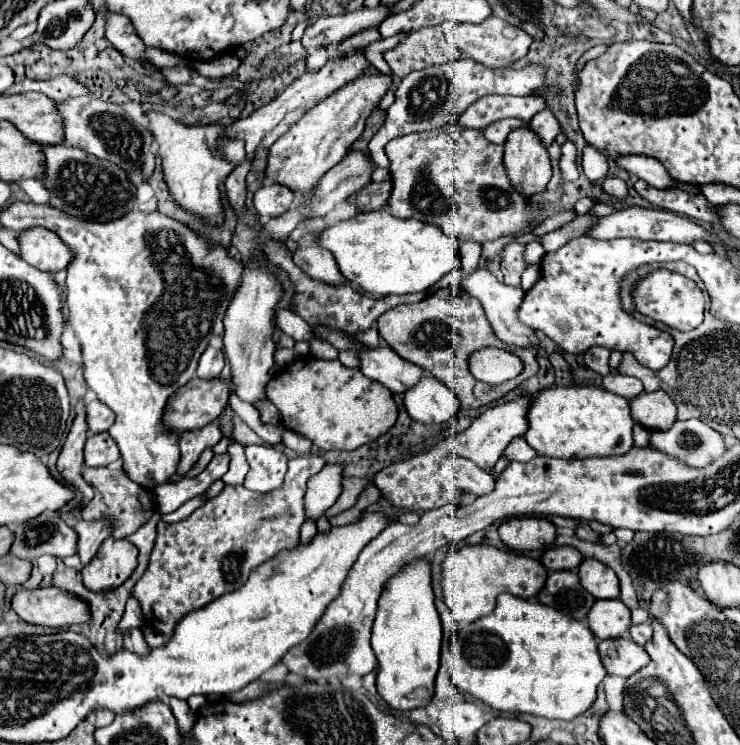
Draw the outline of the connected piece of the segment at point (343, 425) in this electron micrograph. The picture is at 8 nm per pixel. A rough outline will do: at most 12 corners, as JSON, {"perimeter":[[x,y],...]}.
{"perimeter":[[304,357],[268,399],[320,451],[354,451],[398,419],[392,391]]}

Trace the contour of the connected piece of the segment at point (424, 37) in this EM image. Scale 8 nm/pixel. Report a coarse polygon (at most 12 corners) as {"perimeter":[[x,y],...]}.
{"perimeter":[[442,25],[412,31],[384,53],[396,77],[452,63]]}

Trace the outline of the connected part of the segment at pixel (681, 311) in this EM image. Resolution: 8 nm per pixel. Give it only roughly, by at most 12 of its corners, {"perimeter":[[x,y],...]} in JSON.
{"perimeter":[[668,269],[632,285],[634,309],[676,331],[704,319],[702,291]]}

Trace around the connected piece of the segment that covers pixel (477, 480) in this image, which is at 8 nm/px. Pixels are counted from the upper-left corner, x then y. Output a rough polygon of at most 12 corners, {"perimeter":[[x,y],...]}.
{"perimeter":[[442,459],[440,475],[476,497],[494,491],[494,473],[466,459]]}

